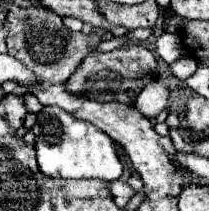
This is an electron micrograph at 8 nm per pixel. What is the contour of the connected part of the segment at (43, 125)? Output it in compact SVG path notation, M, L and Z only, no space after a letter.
M44 107L36 115L32 127L36 135L36 157L40 171L48 177L62 179L108 179L114 181L122 175L124 167L116 155L116 145L108 135L102 135L92 123L78 121L60 107Z

